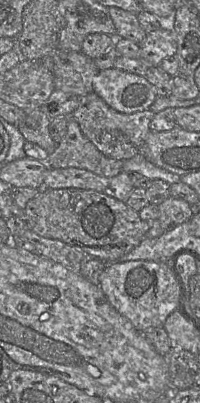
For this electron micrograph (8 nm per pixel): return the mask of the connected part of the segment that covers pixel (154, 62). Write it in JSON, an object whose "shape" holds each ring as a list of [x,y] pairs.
{"shape":[[[159,29],[147,33],[140,43],[139,59],[148,64],[148,67],[158,66],[163,59],[175,55],[177,42],[175,31]]]}

